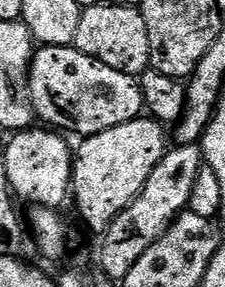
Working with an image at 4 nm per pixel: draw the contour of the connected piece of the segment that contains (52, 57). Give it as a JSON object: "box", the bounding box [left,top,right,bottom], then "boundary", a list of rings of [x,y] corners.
{"box":[29,46,145,137],"boundary":[[[38,46],[33,53],[33,64],[29,66],[29,92],[32,95],[33,109],[38,120],[61,133],[74,131],[77,137],[103,133],[107,129],[115,129],[115,125],[130,123],[133,119],[142,118],[145,102],[140,82],[127,73],[119,73],[119,69],[111,69],[111,65],[103,65],[103,61],[95,61],[95,57],[87,57],[87,53],[68,47]]]}

